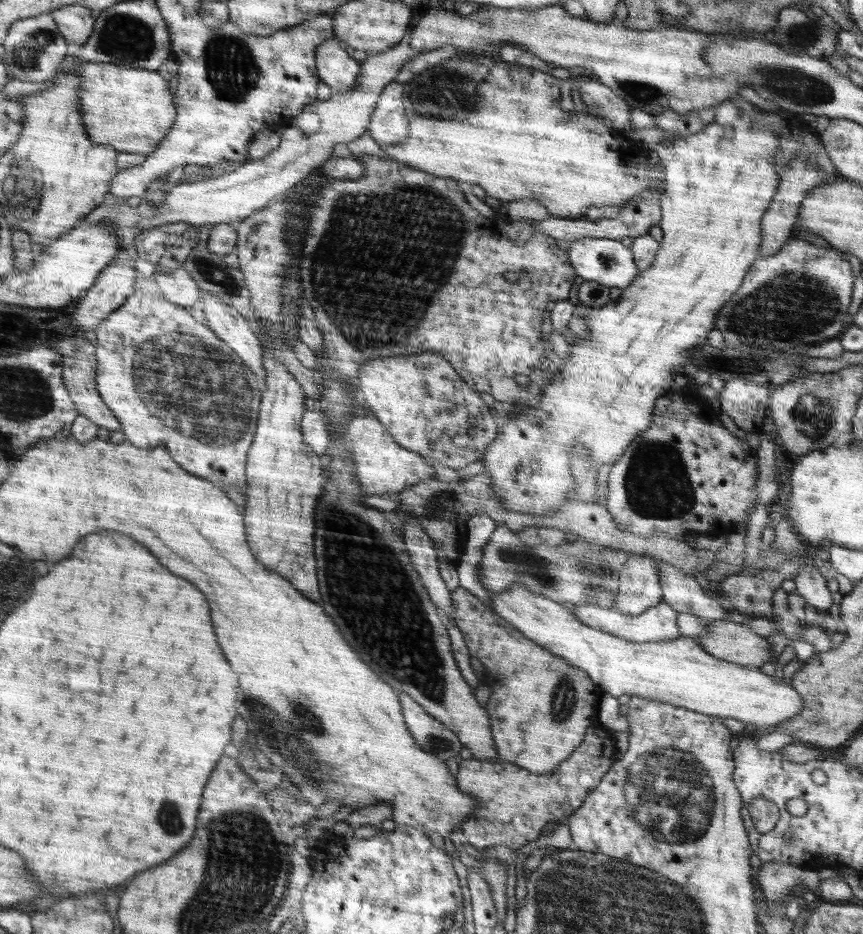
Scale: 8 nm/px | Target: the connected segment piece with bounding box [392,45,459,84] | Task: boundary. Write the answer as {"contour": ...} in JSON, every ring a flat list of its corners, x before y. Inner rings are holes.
{"contour":[[446,45,430,52,421,52,400,69,399,75,396,76,396,79,392,83,398,82,398,84,404,84,409,82,418,74,428,71,428,69,440,67,448,59,456,59,458,54,458,48,452,45]]}

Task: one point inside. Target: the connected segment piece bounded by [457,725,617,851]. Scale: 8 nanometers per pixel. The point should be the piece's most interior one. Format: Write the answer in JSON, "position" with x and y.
{"position":[513,804]}

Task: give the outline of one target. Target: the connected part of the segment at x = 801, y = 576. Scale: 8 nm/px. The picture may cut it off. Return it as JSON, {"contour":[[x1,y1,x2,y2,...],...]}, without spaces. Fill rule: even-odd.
{"contour":[[804,563,793,581,796,583,795,593,798,596,802,596,806,603,816,608,821,614,828,613,833,600,827,588,827,580,816,568,806,566]]}

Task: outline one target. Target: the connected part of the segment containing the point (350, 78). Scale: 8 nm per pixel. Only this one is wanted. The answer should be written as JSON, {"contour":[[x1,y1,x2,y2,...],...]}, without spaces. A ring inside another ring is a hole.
{"contour":[[337,39,320,44,316,50,319,81,332,88,334,94,356,92,363,75,363,66,346,53,345,46]]}

